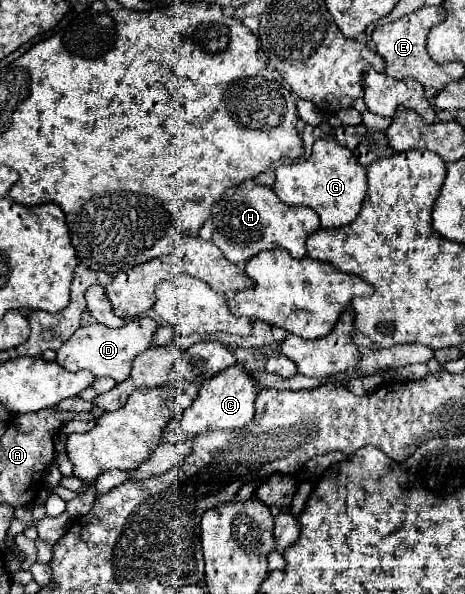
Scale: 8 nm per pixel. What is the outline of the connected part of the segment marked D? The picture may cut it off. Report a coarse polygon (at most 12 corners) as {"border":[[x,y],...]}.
{"border":[[133,319],[111,329],[83,325],[57,351],[73,373],[129,377],[151,347],[157,323]]}

